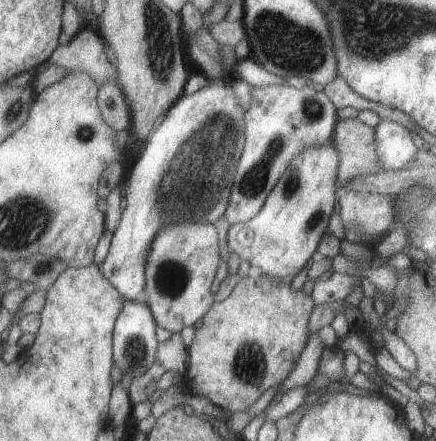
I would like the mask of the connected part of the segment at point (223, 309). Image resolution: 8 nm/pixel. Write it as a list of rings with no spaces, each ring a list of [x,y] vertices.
[[[264,274],[259,277],[251,277],[248,275],[236,284],[236,288],[232,290],[226,300],[215,301],[210,307],[210,310],[203,316],[202,326],[196,330],[194,340],[188,347],[188,366],[183,378],[191,394],[208,398],[212,404],[223,408],[225,411],[233,413],[236,410],[240,410],[240,412],[244,412],[248,411],[252,404],[254,404],[266,390],[276,386],[276,384],[280,384],[280,382],[287,378],[298,362],[304,347],[307,345],[307,340],[310,336],[310,315],[314,312],[315,305],[310,294],[304,294],[303,290],[292,289],[291,279],[292,278],[289,277],[286,278],[286,280],[282,280],[282,282],[278,282],[278,280],[274,280],[274,278],[270,278],[270,276]]]

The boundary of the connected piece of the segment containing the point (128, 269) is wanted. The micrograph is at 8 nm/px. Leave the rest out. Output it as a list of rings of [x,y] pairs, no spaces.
[[[233,76],[208,79],[208,84],[191,95],[182,95],[166,112],[163,119],[155,127],[155,131],[147,139],[142,156],[128,176],[126,183],[126,208],[122,212],[118,228],[114,232],[109,252],[105,260],[98,264],[102,276],[119,289],[120,294],[127,300],[145,302],[144,288],[146,288],[146,260],[152,250],[152,242],[156,234],[168,226],[178,222],[192,220],[192,222],[214,222],[223,218],[228,206],[228,196],[232,189],[232,182],[238,168],[238,162],[245,146],[244,116],[246,111],[240,106],[236,92],[230,84]]]

